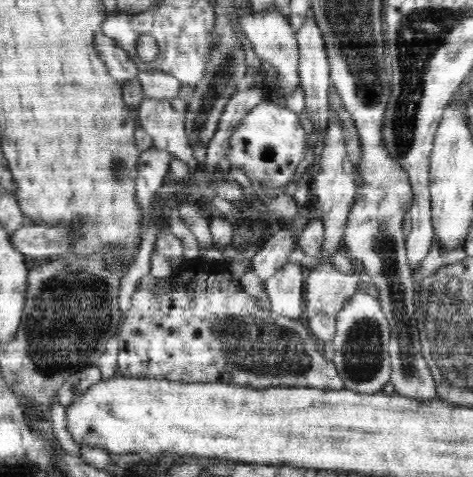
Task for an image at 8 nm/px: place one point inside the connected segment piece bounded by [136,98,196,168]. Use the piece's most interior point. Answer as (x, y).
(158, 118)

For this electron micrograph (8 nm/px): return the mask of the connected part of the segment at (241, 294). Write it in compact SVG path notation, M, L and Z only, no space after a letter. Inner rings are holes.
M202 260L198 264L184 264L178 272L169 280L170 292L155 294L154 286L158 278L151 274L145 275L137 282L137 287L132 296L132 306L126 311L124 322L118 330L117 342L119 344L117 371L127 377L140 377L143 379L168 379L179 383L226 383L246 385L252 388L266 388L270 386L292 386L320 389L345 388L345 381L338 375L338 370L331 362L324 362L324 358L314 350L315 340L312 340L309 329L300 322L286 316L274 315L272 311L260 306L256 297L249 296L243 289L240 281L234 279L224 264L212 264Z

